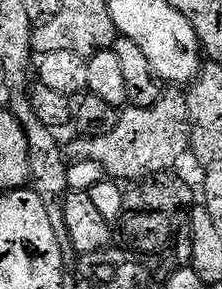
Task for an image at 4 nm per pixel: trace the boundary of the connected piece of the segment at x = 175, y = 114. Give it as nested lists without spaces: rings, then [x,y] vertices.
[[[171,88],[163,93],[161,100],[149,108],[128,105],[122,111],[117,120],[117,128],[109,132],[109,136],[97,136],[96,138],[76,137],[76,142],[69,146],[70,153],[81,162],[96,162],[101,164],[104,175],[115,180],[138,180],[150,178],[152,174],[171,172],[176,169],[179,157],[188,153],[191,144],[191,125],[187,115],[187,95],[182,89]]]

